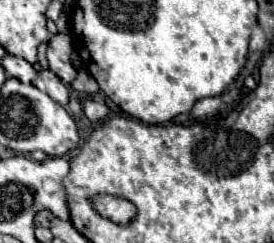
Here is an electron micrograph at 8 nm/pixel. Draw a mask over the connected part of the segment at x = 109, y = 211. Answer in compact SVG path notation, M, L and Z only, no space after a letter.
M95 195L91 201L93 209L97 213L101 213L101 217L117 223L117 225L125 225L129 221L133 221L133 217L137 215L137 209L131 201L123 199L123 197L113 197L113 195Z

